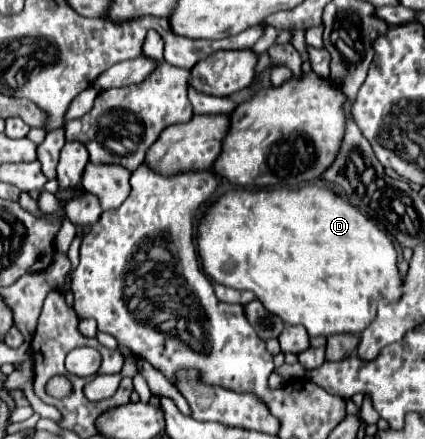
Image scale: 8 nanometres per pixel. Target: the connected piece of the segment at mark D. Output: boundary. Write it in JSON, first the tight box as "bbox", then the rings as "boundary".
{"bbox":[198,182,404,337],"boundary":[[[313,182],[306,183],[298,189],[287,188],[287,186],[276,185],[274,187],[265,187],[256,190],[246,188],[236,188],[228,193],[224,193],[216,203],[208,207],[204,217],[198,223],[198,253],[202,257],[202,267],[204,271],[218,283],[234,289],[248,289],[256,295],[270,313],[278,313],[286,323],[292,325],[304,325],[310,333],[310,337],[316,335],[338,335],[338,333],[362,333],[372,317],[376,315],[376,305],[378,303],[392,303],[396,301],[404,287],[402,287],[402,277],[396,267],[396,249],[392,245],[392,239],[381,227],[378,227],[374,221],[364,217],[358,209],[354,209],[346,199],[336,195],[329,188],[319,187]]]}

